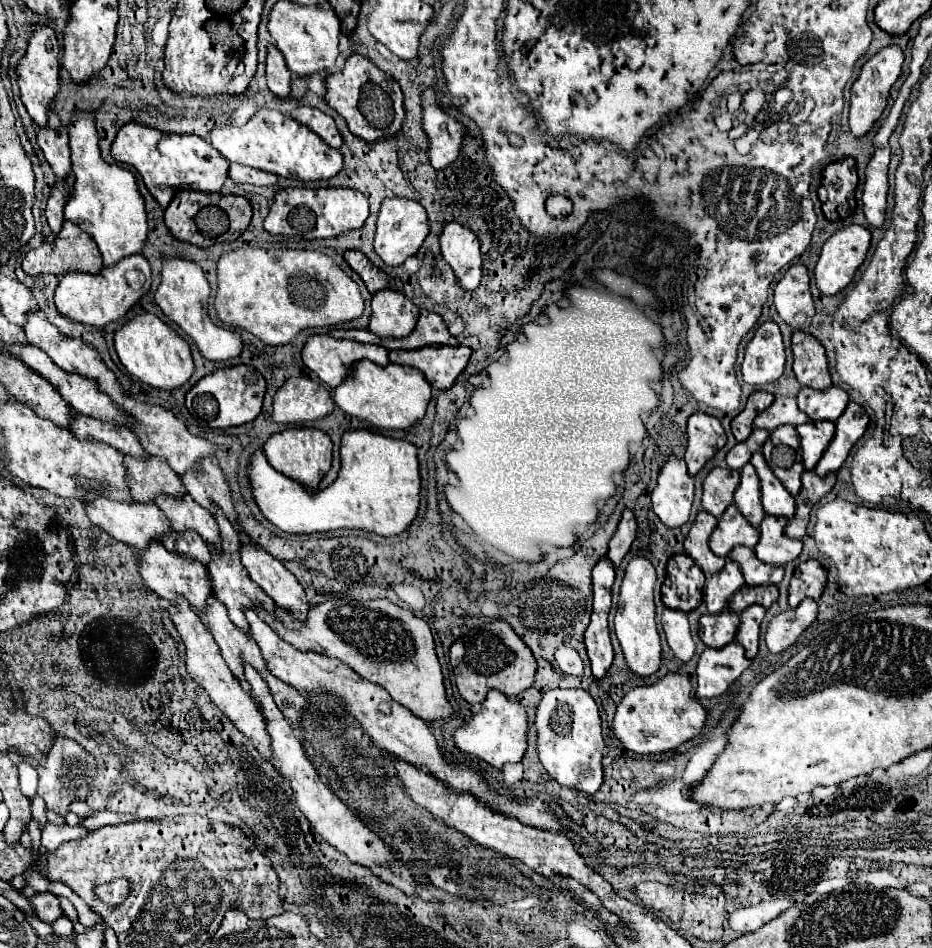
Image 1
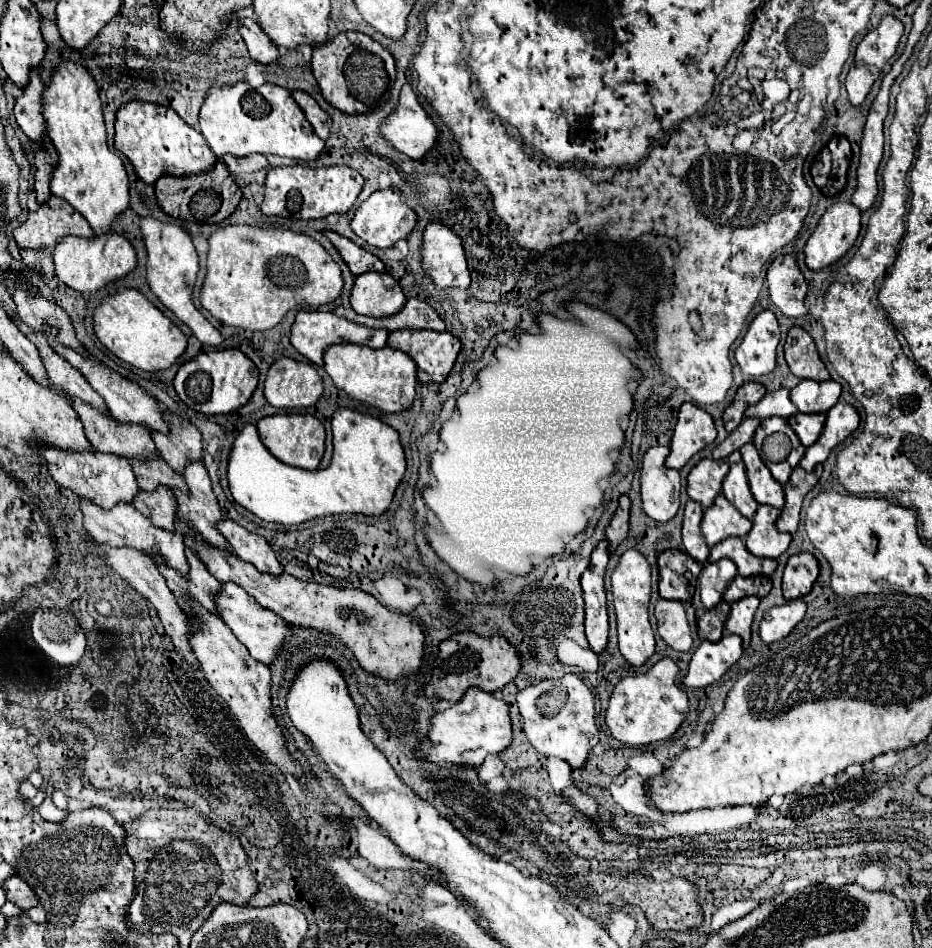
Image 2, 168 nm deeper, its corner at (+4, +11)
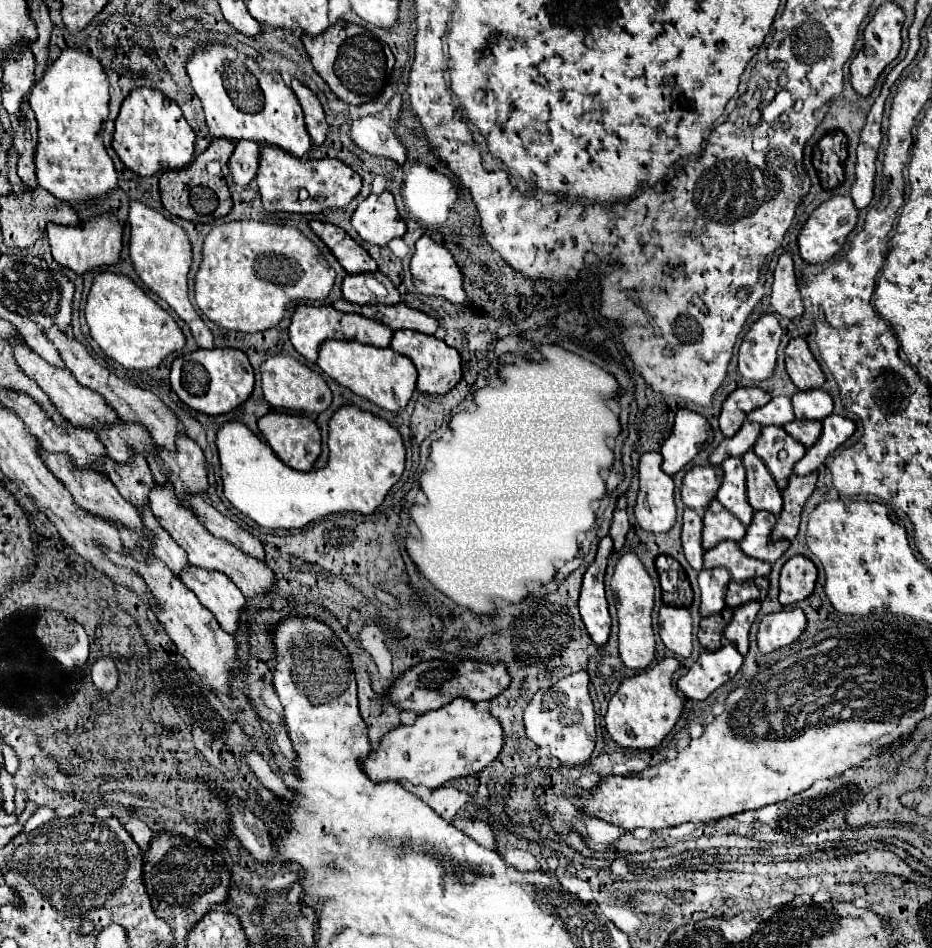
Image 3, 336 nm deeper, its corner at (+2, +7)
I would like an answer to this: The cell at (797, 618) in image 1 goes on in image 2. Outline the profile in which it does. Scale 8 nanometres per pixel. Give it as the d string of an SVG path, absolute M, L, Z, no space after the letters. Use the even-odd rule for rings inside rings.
M803 597L787 601L785 605L779 605L779 607L771 607L761 621L761 639L765 643L773 643L787 637L791 629L803 619L805 609L807 609L807 603L803 601Z

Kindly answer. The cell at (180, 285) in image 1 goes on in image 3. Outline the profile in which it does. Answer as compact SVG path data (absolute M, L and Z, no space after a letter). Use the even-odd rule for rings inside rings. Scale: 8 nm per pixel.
M131 199L129 203L129 225L131 225L131 239L129 239L129 255L133 261L133 267L139 275L139 279L161 299L169 303L169 307L189 325L193 339L199 347L211 349L213 347L213 335L209 327L203 323L199 313L189 301L187 293L187 273L191 267L191 243L187 239L187 233L167 217L163 217L159 211L149 209L145 203Z

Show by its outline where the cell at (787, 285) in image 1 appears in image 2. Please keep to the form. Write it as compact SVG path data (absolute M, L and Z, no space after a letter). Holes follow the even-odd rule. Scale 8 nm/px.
M779 255L767 269L771 301L787 315L801 317L807 313L807 283L793 255Z

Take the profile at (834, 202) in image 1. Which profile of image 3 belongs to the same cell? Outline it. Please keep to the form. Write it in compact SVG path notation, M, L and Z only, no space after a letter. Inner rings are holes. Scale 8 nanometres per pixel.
M831 131L823 135L813 151L813 165L821 179L823 189L835 189L845 179L845 165L847 159L847 137L841 131Z

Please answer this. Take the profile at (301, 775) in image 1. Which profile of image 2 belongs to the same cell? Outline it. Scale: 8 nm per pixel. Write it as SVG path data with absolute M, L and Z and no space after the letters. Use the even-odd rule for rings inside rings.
M193 603L193 609L197 615L203 617L203 623L197 619L191 619L191 623L199 629L195 637L191 637L191 647L201 663L201 669L207 677L207 681L213 685L213 689L227 701L231 713L239 719L241 727L245 729L247 737L257 745L261 753L287 777L291 777L299 789L307 789L307 779L303 773L301 763L289 753L285 745L283 727L277 723L273 713L273 699L271 699L271 669L263 665L261 661L249 657L249 651L245 645L233 637L231 629L221 621L221 617L211 615L207 609L203 609L199 603Z

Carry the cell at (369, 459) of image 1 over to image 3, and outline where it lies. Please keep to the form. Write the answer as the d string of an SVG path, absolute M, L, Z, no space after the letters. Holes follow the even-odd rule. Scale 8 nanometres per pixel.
M355 405L339 407L329 419L327 467L309 473L287 467L273 449L255 437L243 423L227 421L217 431L223 493L229 503L267 529L299 529L329 513L373 513L399 481L405 469L401 435L385 419Z

